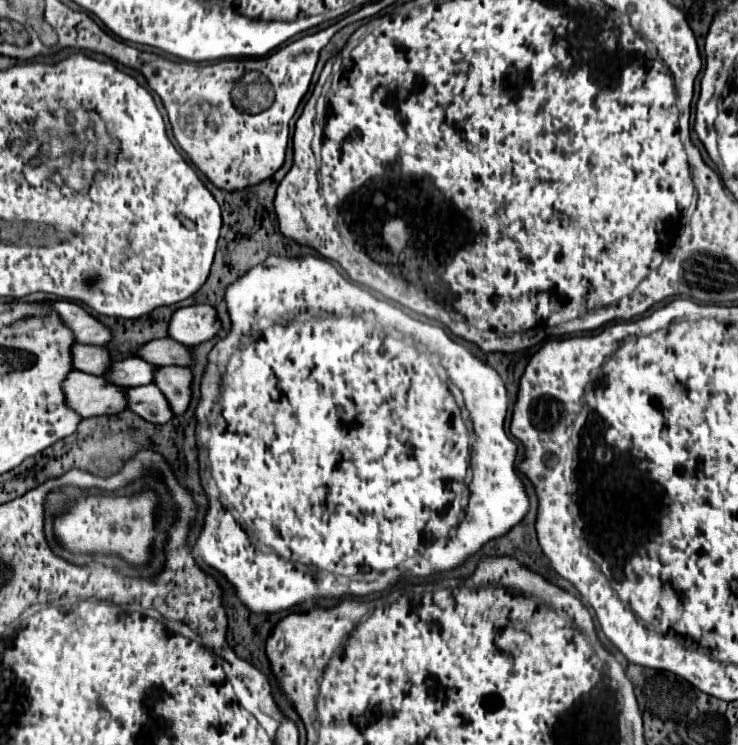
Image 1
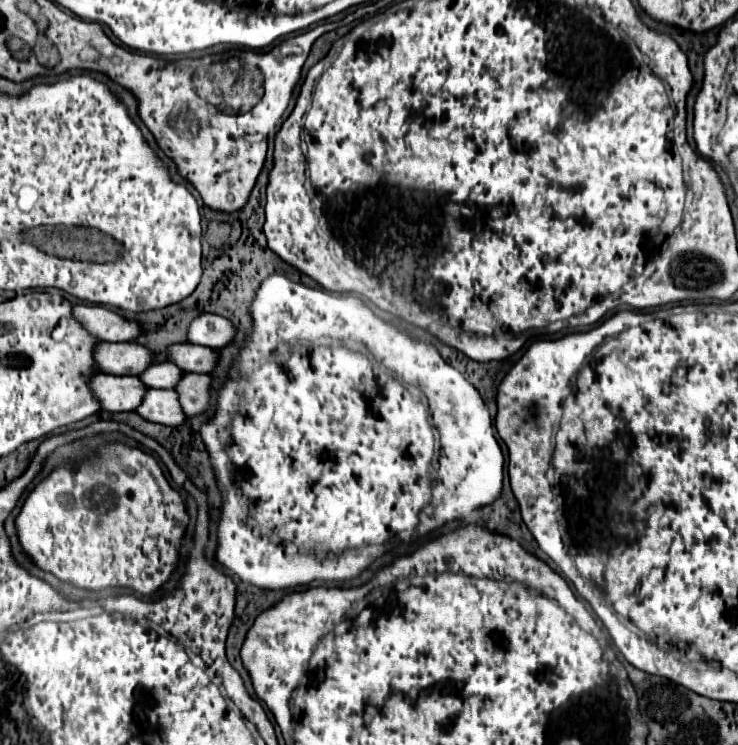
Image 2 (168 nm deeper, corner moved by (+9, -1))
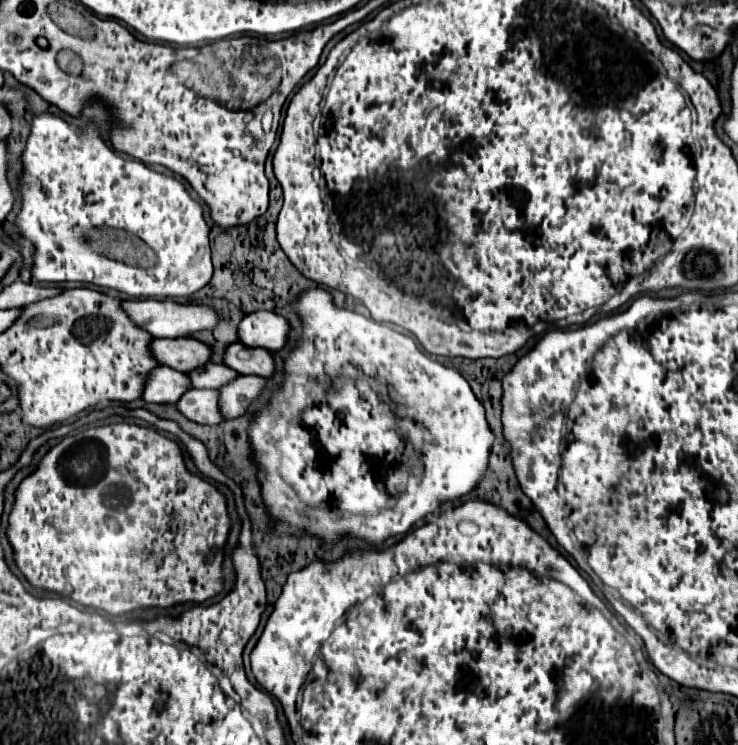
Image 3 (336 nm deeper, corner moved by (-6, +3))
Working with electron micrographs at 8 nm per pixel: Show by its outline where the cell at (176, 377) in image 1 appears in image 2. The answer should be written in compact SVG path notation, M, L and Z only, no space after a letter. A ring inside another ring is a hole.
M184 373L182 381L176 385L176 391L180 395L182 409L188 417L200 415L210 405L210 387L212 377L210 375L198 375L198 373Z

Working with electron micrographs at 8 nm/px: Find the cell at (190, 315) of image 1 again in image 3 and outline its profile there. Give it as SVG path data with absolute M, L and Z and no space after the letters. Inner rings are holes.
M255 311L243 317L237 335L243 345L277 351L285 345L287 331L289 325L283 317L267 311Z

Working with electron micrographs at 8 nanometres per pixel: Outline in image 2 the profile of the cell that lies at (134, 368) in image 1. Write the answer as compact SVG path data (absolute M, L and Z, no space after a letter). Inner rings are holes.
M168 361L168 363L150 365L150 367L140 375L140 379L142 379L148 387L154 387L154 389L174 389L174 387L176 387L176 381L180 381L182 375L184 375L184 371Z

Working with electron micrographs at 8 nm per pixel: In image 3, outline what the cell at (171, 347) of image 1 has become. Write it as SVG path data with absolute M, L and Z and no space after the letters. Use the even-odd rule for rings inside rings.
M231 343L225 347L223 363L233 371L237 371L239 375L271 377L273 373L271 351L259 347L247 347L241 343Z

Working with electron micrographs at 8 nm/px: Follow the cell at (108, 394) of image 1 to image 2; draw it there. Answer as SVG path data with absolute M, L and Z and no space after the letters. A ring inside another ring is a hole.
M98 373L90 385L104 411L136 411L148 391L138 377L116 377L106 373Z

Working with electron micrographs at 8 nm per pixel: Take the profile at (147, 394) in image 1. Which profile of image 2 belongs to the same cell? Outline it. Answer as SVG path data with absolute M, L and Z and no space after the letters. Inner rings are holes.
M148 389L142 405L136 409L140 417L160 425L182 425L186 421L184 411L180 409L178 393L174 389Z

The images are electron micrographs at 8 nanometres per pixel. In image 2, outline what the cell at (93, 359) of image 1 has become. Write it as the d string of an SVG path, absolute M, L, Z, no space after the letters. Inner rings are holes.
M98 343L94 359L102 373L140 375L154 361L154 353L138 343Z

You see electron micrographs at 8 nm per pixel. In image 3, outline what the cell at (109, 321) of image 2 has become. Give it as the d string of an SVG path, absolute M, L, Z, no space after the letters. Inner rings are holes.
M143 299L143 301L123 301L121 307L137 327L145 329L153 337L183 337L183 335L195 333L199 329L213 329L215 321L217 321L215 311L205 305L181 305L175 301Z

